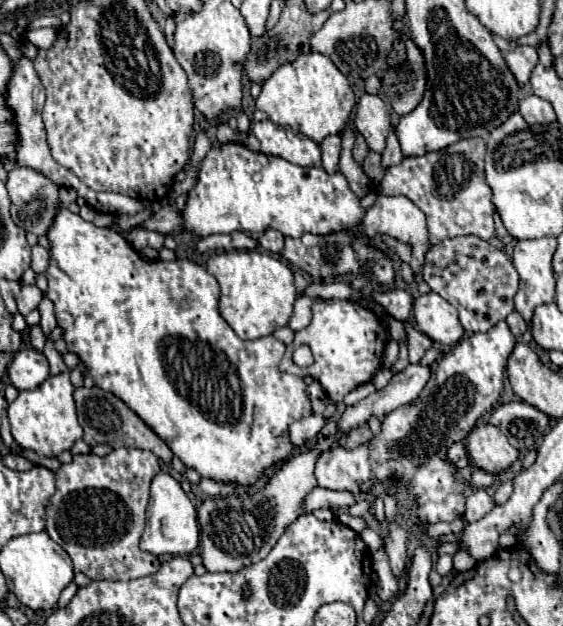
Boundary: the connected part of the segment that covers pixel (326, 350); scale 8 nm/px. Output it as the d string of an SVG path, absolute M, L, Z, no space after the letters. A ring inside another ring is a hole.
M339 299L313 301L311 311L313 311L311 323L303 331L295 333L295 341L287 345L285 357L281 361L281 371L299 377L311 375L315 381L321 383L321 387L325 389L327 397L333 403L341 403L349 391L371 381L383 367L383 351L389 341L387 325L371 309L353 301L339 301ZM299 345L311 347L315 359L311 367L301 369L293 363L291 355Z

